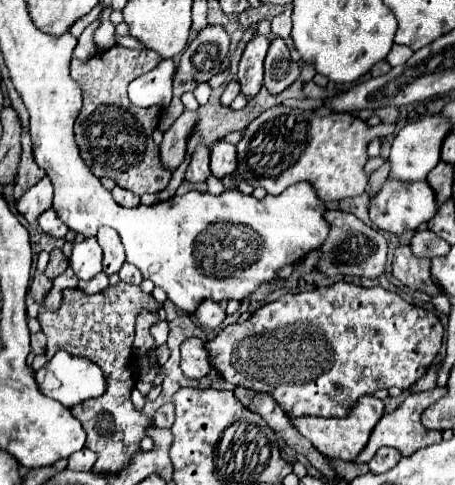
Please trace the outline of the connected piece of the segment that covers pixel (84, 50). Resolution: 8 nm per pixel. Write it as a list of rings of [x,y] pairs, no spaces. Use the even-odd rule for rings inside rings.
[[[93,22],[91,28],[87,28],[87,30],[79,36],[77,46],[75,46],[75,58],[79,58],[79,60],[89,60],[89,58],[93,58],[93,56],[97,54],[95,46],[93,46],[93,32],[95,32],[97,24],[99,24],[99,22]]]

